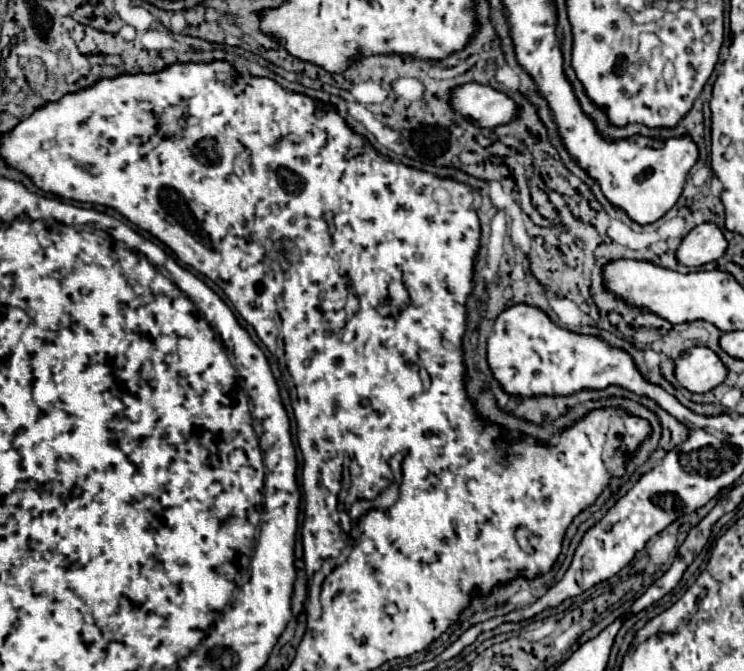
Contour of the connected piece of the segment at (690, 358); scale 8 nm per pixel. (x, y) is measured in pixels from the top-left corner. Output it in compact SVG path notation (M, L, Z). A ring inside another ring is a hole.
M692 347L676 361L676 379L694 393L712 391L728 375L726 365L708 347Z

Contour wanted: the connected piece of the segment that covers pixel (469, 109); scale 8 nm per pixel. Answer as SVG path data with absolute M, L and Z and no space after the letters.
M466 83L452 91L452 107L478 127L498 127L516 119L518 105L498 89Z

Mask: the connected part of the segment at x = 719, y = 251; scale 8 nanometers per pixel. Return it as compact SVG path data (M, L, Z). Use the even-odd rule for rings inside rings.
M702 223L694 227L676 251L680 263L688 267L700 267L704 263L716 261L724 255L728 241L716 223Z

